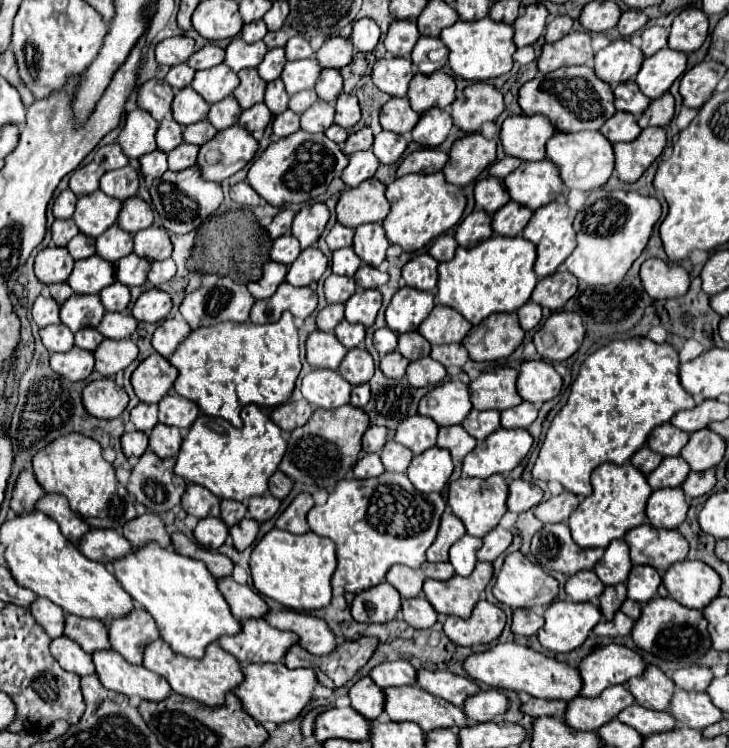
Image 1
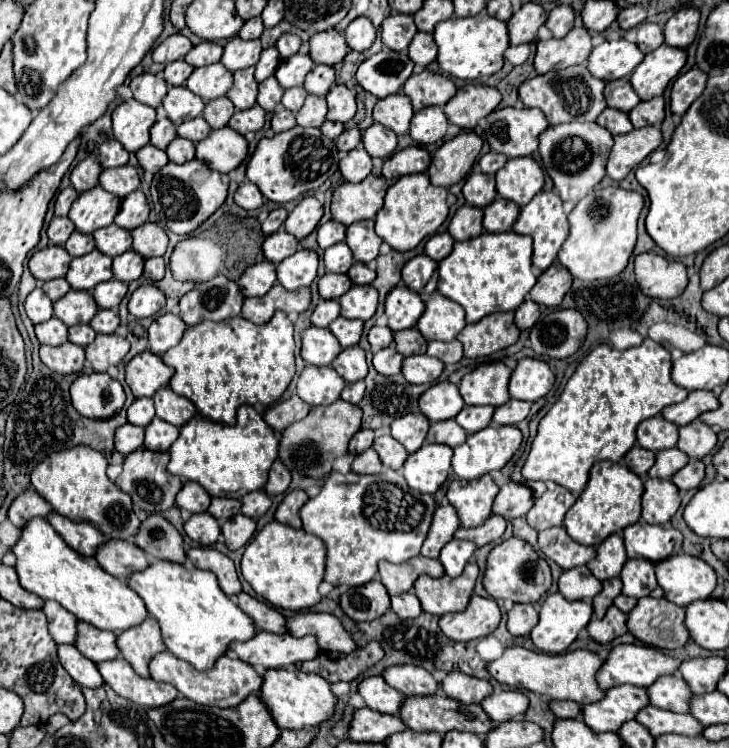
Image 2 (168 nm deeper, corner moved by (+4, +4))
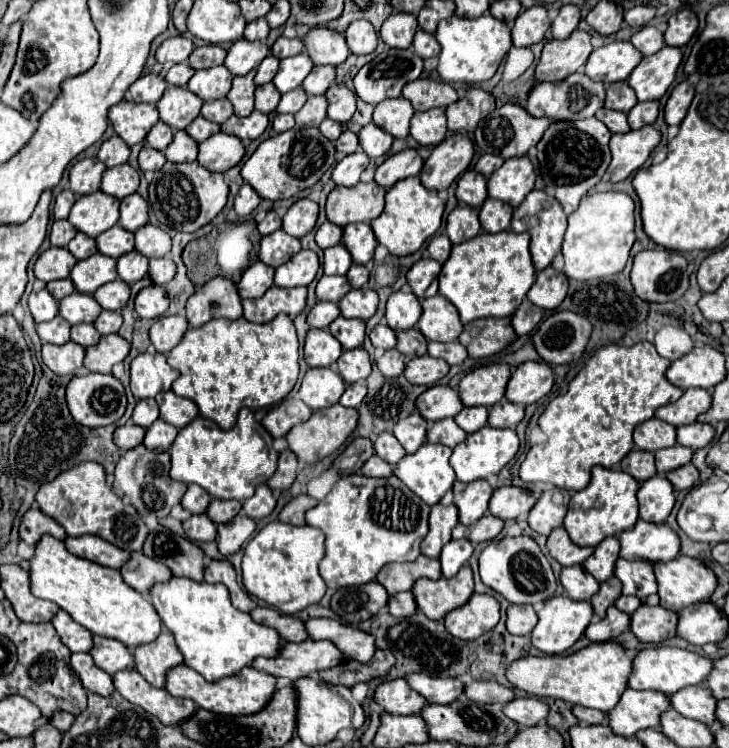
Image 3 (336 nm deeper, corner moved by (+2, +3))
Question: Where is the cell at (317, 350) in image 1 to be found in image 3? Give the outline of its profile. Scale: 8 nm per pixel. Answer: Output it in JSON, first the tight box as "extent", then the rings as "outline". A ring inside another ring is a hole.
{"extent":[305,329,341,367],"outline":[[[309,329],[305,339],[305,361],[309,367],[331,367],[341,353],[341,343],[327,329]]]}

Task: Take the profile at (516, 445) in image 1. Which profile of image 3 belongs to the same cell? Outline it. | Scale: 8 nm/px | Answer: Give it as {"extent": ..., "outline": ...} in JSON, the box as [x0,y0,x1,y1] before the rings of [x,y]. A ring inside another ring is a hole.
{"extent":[451,427,519,483],"outline":[[[485,427],[479,429],[477,433],[467,435],[463,443],[459,443],[453,449],[451,455],[451,467],[457,473],[457,479],[463,483],[475,481],[475,479],[485,479],[489,475],[497,475],[519,451],[519,437],[513,429],[495,429],[495,427]]]}

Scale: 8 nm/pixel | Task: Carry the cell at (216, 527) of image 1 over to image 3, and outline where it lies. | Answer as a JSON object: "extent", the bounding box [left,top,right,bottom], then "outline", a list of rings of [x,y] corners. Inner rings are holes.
{"extent":[183,515,217,541],"outline":[[[191,515],[183,521],[183,529],[191,541],[215,541],[217,537],[217,527],[207,515]]]}

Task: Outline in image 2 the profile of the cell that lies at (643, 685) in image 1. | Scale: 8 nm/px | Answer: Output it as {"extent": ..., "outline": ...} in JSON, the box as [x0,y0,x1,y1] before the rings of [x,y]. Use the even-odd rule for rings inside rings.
{"extent":[647,671,693,714],"outline":[[[679,671],[659,678],[659,682],[655,682],[655,686],[647,690],[653,706],[671,712],[681,712],[681,714],[689,712],[689,702],[693,692]]]}

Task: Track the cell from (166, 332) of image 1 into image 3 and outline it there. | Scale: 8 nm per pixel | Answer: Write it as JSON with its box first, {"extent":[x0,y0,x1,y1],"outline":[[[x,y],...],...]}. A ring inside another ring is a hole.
{"extent":[149,315,187,355],"outline":[[[169,315],[169,317],[159,317],[149,335],[151,335],[151,343],[155,345],[155,349],[163,355],[167,355],[185,335],[187,331],[187,319],[183,315]]]}

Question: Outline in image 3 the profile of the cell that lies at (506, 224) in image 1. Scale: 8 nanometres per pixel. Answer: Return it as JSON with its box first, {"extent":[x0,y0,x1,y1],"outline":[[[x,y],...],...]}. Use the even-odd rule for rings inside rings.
{"extent":[479,199,513,233],"outline":[[[487,199],[479,209],[481,227],[487,233],[507,231],[511,217],[513,217],[513,207],[509,207],[509,203],[501,203],[497,199]]]}

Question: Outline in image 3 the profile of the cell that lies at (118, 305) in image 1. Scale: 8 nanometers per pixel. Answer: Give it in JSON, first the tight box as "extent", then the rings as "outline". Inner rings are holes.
{"extent":[95,279,129,311],"outline":[[[115,279],[111,283],[105,283],[95,291],[95,299],[103,309],[109,311],[121,311],[129,301],[129,285],[121,279]]]}

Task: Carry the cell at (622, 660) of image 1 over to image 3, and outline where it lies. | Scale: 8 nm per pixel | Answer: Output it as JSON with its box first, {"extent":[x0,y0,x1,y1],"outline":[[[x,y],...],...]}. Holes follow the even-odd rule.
{"extent":[627,647,713,695],"outline":[[[677,647],[643,649],[633,659],[633,671],[627,679],[627,685],[631,689],[653,689],[653,691],[671,695],[687,685],[699,685],[709,675],[711,665],[713,665],[711,659],[691,653],[691,651],[685,651],[685,649],[677,649]]]}

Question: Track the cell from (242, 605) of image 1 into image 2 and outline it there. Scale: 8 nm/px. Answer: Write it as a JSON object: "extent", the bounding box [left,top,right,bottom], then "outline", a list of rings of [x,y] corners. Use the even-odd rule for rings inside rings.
{"extent":[237,592,289,634],"outline":[[[241,592],[237,596],[237,606],[255,620],[257,630],[267,630],[273,634],[287,634],[289,632],[285,626],[285,616],[279,610],[275,610],[273,606],[269,606],[245,592]]]}

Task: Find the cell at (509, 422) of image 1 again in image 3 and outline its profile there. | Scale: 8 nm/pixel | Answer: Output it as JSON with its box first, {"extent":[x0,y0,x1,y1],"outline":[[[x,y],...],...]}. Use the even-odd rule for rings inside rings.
{"extent":[489,399,525,429],"outline":[[[501,399],[489,411],[489,425],[491,427],[515,429],[521,423],[523,417],[525,417],[525,407],[523,405],[515,405],[515,403],[507,401],[507,399]]]}

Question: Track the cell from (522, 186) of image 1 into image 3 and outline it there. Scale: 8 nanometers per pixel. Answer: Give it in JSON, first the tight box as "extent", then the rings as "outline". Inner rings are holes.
{"extent":[487,157,535,207],"outline":[[[527,157],[507,159],[493,175],[487,179],[489,197],[505,201],[517,207],[529,191],[535,187],[535,171]]]}

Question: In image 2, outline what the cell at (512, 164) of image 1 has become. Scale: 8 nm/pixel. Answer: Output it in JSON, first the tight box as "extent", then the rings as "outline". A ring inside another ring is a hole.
{"extent":[479,152,507,174],"outline":[[[489,152],[489,154],[483,154],[479,158],[479,170],[485,172],[485,174],[495,174],[499,168],[503,168],[507,162],[507,156],[503,154],[497,154],[497,152]]]}

